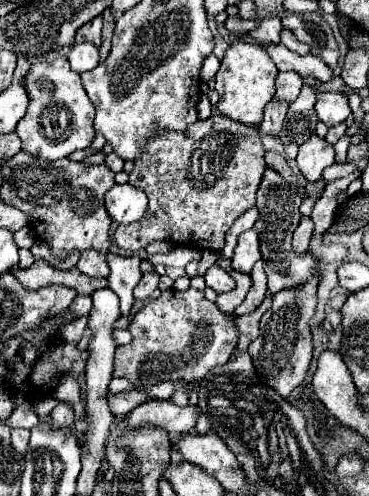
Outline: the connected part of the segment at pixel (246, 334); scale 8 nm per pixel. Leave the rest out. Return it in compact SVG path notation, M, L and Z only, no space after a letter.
M267 290L262 304L252 313L238 316L236 326L239 331L234 354L238 351L246 351L249 344L259 336L259 323L263 314L271 307L273 294Z

